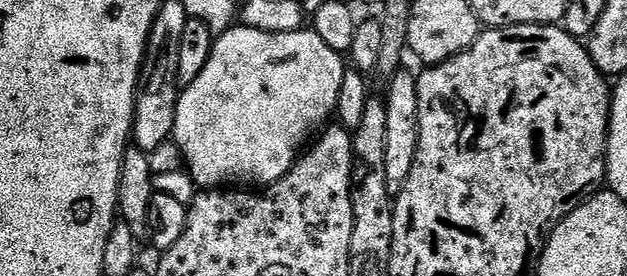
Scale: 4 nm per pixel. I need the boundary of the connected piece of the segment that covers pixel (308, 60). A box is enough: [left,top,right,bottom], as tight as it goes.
[173,24,344,188]

